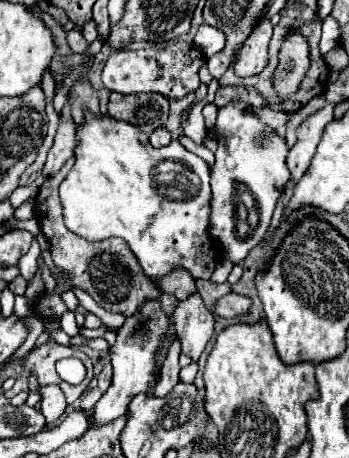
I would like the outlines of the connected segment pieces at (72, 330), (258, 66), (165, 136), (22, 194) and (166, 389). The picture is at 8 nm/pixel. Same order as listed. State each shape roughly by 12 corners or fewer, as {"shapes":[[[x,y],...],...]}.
{"shapes":[[[67,310],[60,318],[62,330],[78,335],[75,314]],[[261,20],[239,50],[235,74],[255,76],[267,66],[273,26]],[[157,128],[149,136],[155,148],[171,142],[167,128]],[[39,175],[33,184],[17,187],[9,197],[18,208],[36,195],[45,179]],[[179,340],[163,364],[155,396],[167,396],[179,382]]]}

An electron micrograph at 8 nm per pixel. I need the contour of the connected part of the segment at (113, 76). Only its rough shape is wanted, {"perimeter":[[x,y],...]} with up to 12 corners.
{"perimeter":[[195,44],[115,50],[105,88],[177,100],[199,88]]}

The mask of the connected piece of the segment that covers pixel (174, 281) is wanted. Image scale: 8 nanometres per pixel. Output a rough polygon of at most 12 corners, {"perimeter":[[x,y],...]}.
{"perimeter":[[177,266],[159,280],[163,292],[185,300],[195,292],[195,280]]}

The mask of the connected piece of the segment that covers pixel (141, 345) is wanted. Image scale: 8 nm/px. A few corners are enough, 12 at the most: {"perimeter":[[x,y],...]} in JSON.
{"perimeter":[[159,300],[145,302],[111,348],[113,382],[93,428],[127,412],[155,378],[153,354],[173,334]]}

